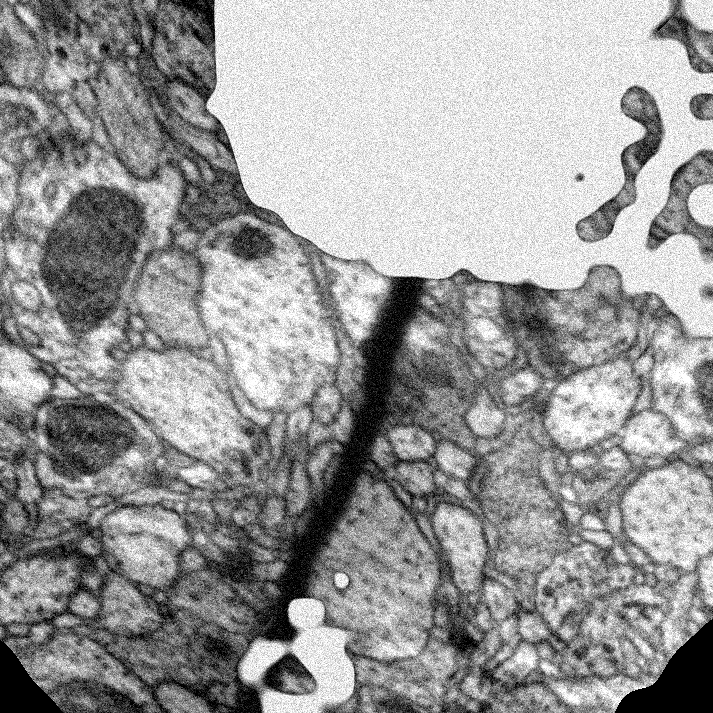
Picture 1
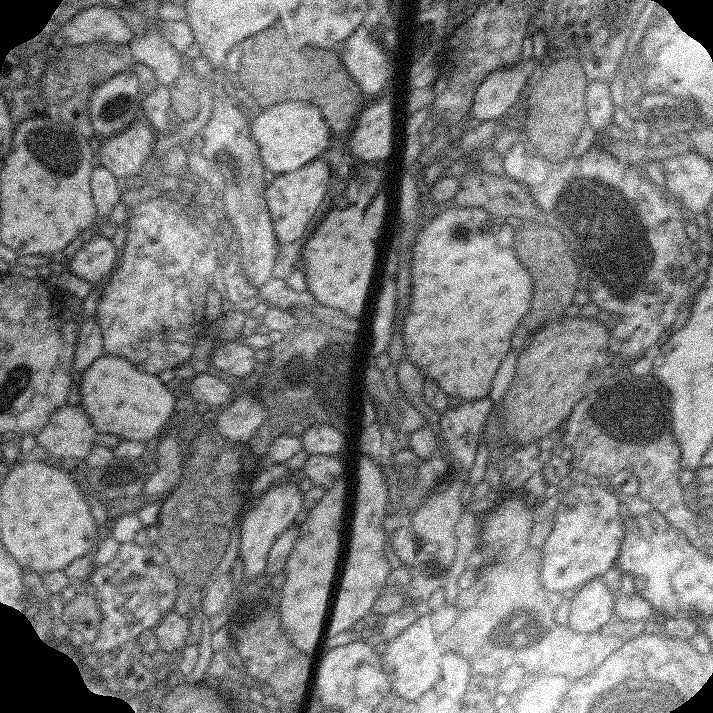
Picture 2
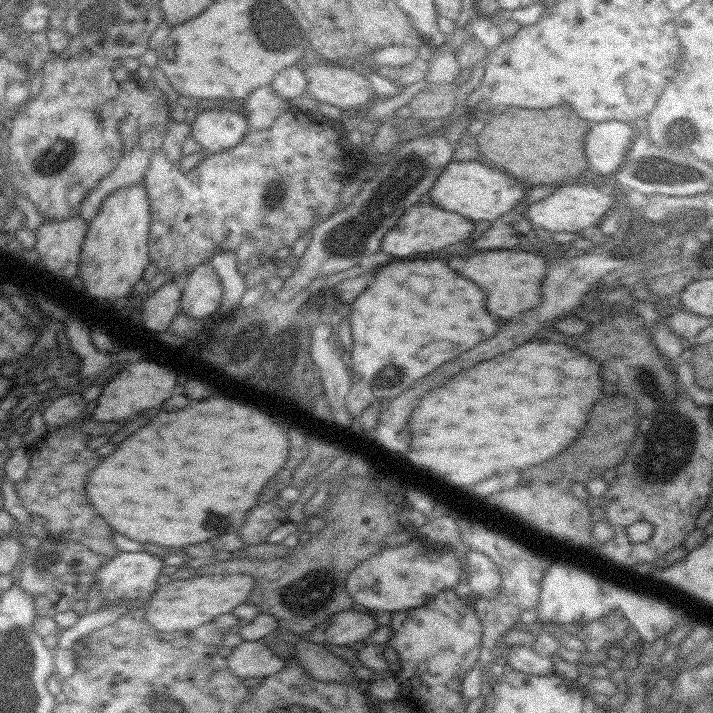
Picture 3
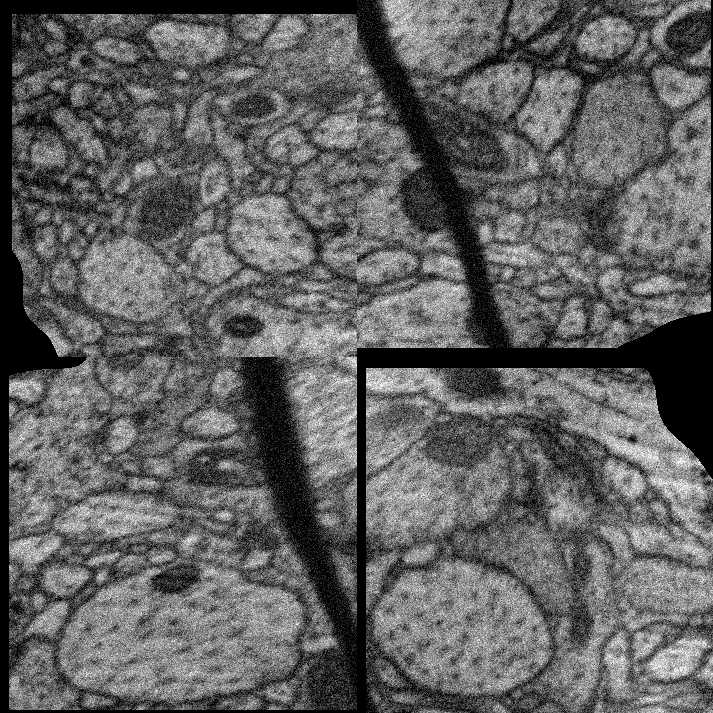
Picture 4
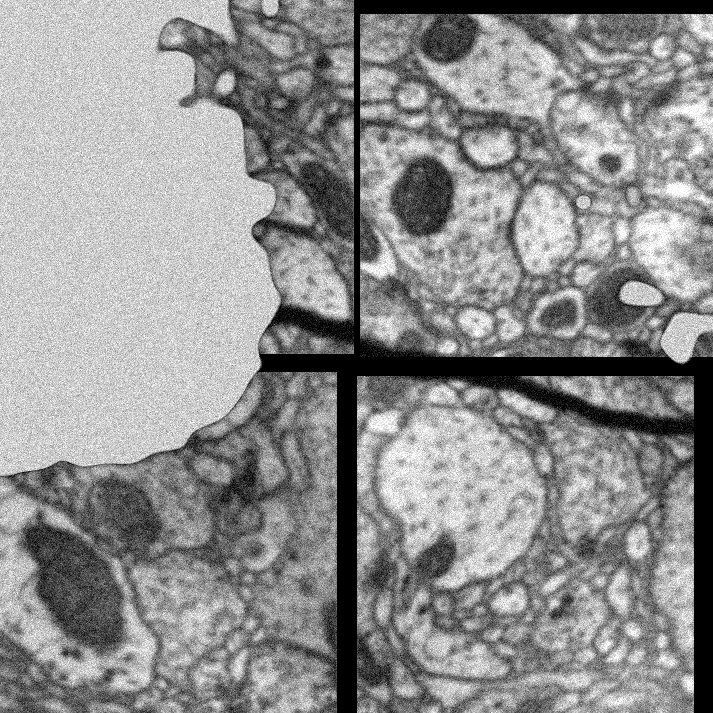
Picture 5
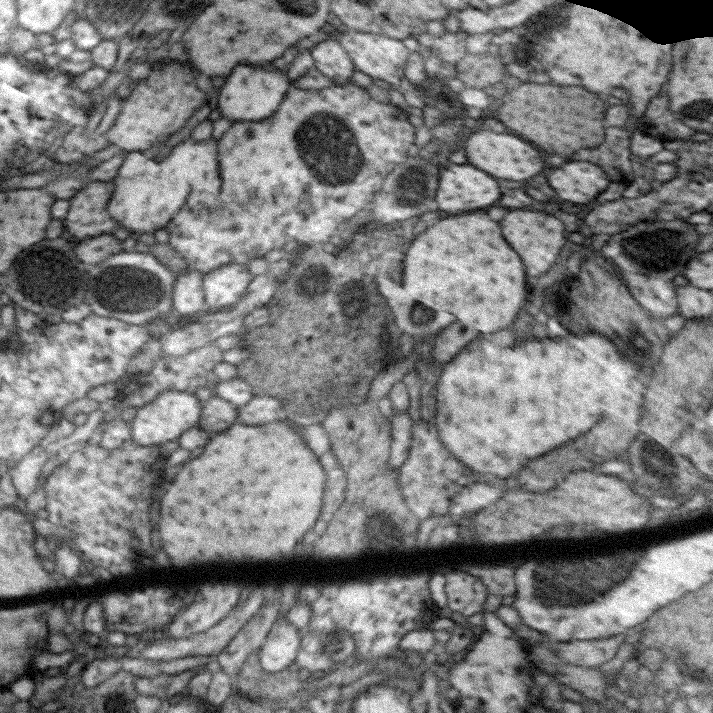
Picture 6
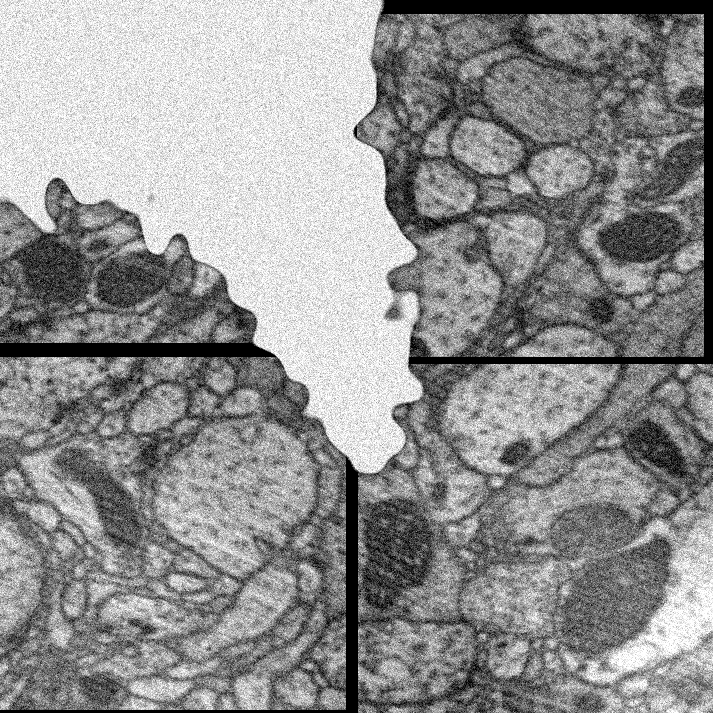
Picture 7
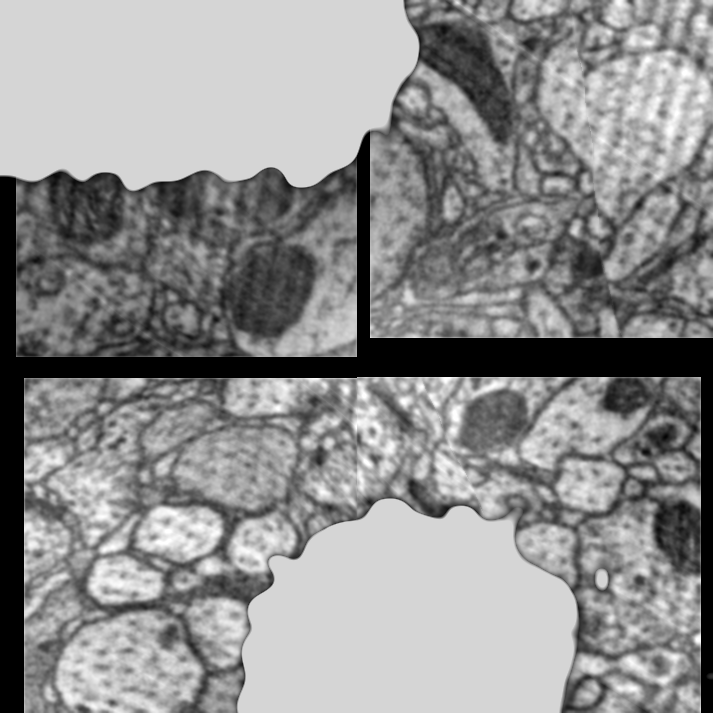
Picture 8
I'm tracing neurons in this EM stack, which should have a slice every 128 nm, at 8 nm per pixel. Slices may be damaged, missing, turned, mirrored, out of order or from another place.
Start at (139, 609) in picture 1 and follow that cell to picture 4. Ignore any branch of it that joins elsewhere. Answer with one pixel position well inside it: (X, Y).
(213, 423)

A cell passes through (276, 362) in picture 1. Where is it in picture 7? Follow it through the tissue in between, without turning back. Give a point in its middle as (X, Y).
(507, 411)

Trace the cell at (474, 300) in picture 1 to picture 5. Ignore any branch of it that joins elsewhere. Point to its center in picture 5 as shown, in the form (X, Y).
(471, 321)

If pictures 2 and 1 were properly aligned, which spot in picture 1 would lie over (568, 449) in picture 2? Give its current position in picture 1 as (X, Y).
(154, 464)

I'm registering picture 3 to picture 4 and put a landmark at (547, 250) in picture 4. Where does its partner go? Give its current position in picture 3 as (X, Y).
(430, 92)

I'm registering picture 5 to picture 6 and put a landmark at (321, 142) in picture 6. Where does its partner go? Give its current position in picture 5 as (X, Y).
(420, 191)

